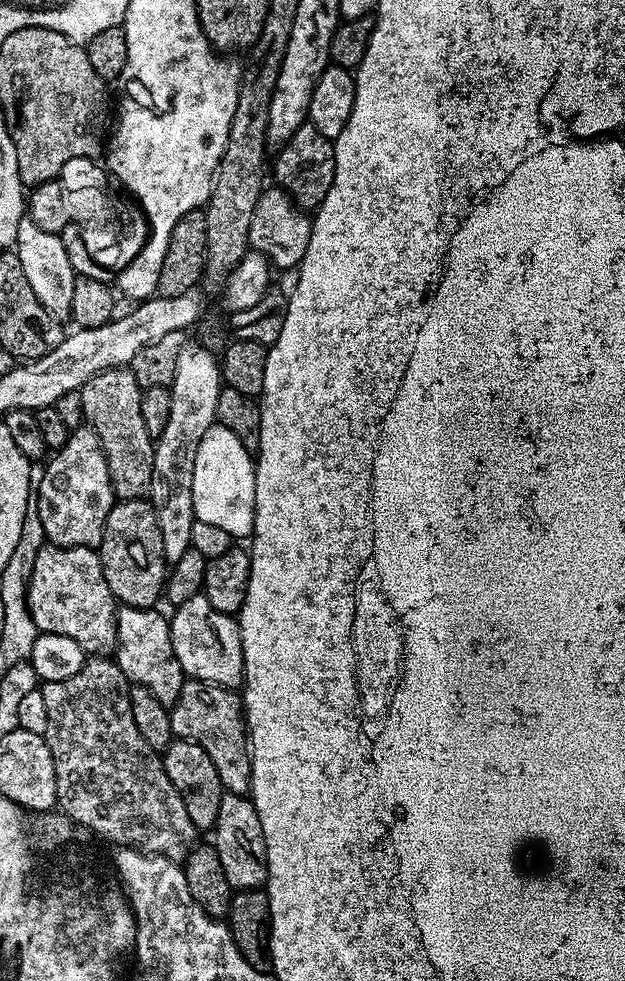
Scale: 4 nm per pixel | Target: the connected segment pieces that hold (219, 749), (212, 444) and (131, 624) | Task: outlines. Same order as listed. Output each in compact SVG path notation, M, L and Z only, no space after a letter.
M196 686L196 689L189 694L184 700L184 705L180 708L180 730L178 732L184 735L183 743L187 747L193 748L202 759L214 770L214 774L218 778L218 782L222 782L225 793L232 794L240 788L240 768L236 765L236 756L232 753L232 744L236 744L240 740L240 731L245 731L246 720L240 717L240 708L237 701L233 697L222 694L213 688Z
M209 427L192 458L190 475L197 517L205 524L248 542L257 535L260 508L258 492L254 487L258 480L258 468L253 457L252 460L248 457L248 448L244 444L247 444L245 437L233 428Z
M118 610L112 637L112 659L119 670L134 684L144 688L155 701L172 702L186 680L183 663L174 657L174 646L170 642L170 628L160 616L161 613L138 613L131 610Z

